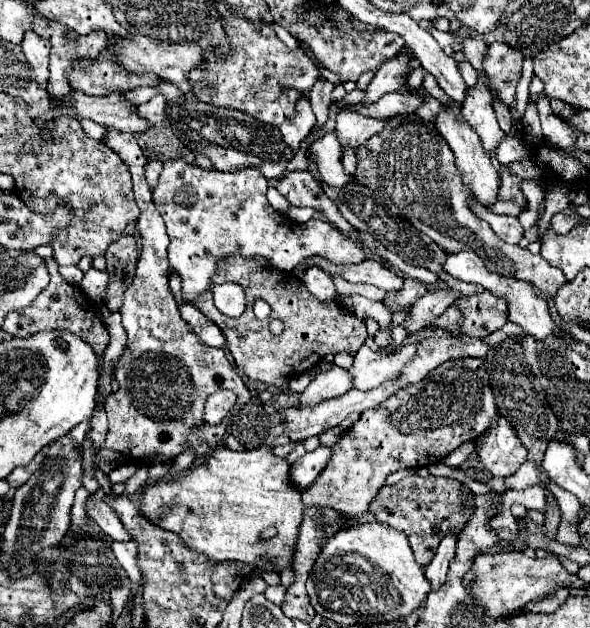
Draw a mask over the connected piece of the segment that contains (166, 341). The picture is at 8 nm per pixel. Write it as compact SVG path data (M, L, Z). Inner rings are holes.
M107 129L105 143L125 161L133 177L133 193L141 209L137 221L141 235L141 261L137 263L133 283L125 291L125 299L119 309L127 331L127 345L115 365L115 379L121 389L105 401L105 413L109 419L107 441L99 453L93 453L89 441L83 443L83 487L89 493L99 489L93 477L95 467L111 473L115 467L125 463L167 463L189 447L197 451L197 459L203 459L219 445L227 429L227 419L219 425L195 427L203 421L203 405L207 397L219 389L231 389L237 395L235 407L241 407L251 399L249 389L227 361L225 351L201 345L201 339L181 321L179 307L169 289L169 237L165 223L151 201L151 189L143 175L147 159L137 145L137 139L131 133Z

